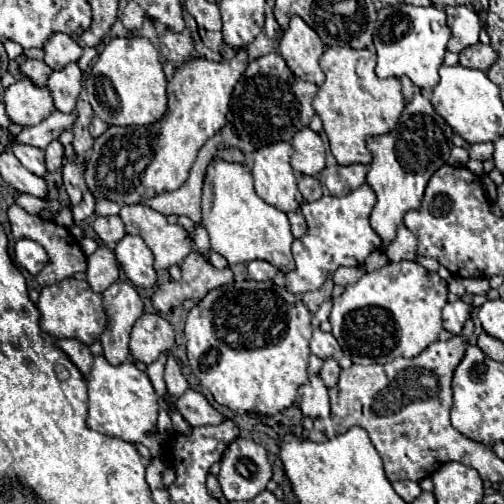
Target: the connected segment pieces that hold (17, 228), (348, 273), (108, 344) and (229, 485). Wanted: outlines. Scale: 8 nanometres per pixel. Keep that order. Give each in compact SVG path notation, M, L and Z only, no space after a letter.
M12 203L12 205L8 207L8 219L10 219L10 225L12 225L12 235L14 235L14 239L24 239L24 235L26 235L28 239L40 243L40 245L46 249L50 261L48 261L48 265L36 275L36 281L38 281L42 287L44 287L44 285L54 285L54 283L58 283L58 281L62 281L62 279L66 279L66 277L78 273L78 271L86 271L86 255L82 253L78 241L70 235L70 231L68 231L66 227L62 227L62 225L50 221L50 219L42 219L40 215L30 215L30 213L26 213L22 207L18 207L16 203Z
M340 267L334 275L332 275L332 281L336 283L336 285L352 285L352 283L356 283L360 277L364 275L364 269L360 269L360 267Z
M116 281L104 293L104 305L108 313L108 327L100 337L104 347L104 357L110 365L120 365L128 361L130 331L136 317L144 311L144 303L136 293L134 285L126 281Z
M236 437L228 449L224 451L222 455L222 461L220 461L220 473L218 473L218 483L222 487L222 493L228 501L250 501L254 499L260 491L266 489L268 481L272 479L272 465L268 461L268 455L266 455L266 449L252 441L252 439L242 439L242 437Z

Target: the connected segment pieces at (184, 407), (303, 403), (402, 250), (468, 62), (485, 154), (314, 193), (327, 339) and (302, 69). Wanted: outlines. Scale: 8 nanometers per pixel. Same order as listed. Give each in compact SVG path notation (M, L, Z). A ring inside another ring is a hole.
M188 389L176 403L178 413L192 425L192 427L200 427L200 425L220 425L226 421L226 417L222 413L218 413L202 393Z
M310 375L310 381L298 389L300 395L300 409L306 417L318 419L328 417L330 413L330 401L328 401L328 389L320 381L318 375Z
M404 225L398 229L398 235L394 243L384 251L388 261L416 261L418 257L418 239L414 233L410 233Z
M476 43L460 53L462 67L472 67L472 69L480 69L480 71L488 71L496 63L496 59L498 59L496 51L484 43Z
M478 143L478 145L470 145L468 153L470 153L470 157L472 157L472 159L486 161L486 159L492 159L494 145L492 145L492 143Z
M300 175L298 177L298 189L300 189L304 201L308 201L308 203L322 197L322 185L320 185L320 181L316 177L304 177L304 175Z
M314 329L314 335L310 339L310 351L320 359L330 359L330 357L342 355L342 349L340 349L338 341L334 339L334 335L324 333L320 329Z
M298 15L290 19L288 31L278 43L278 53L296 77L316 85L324 83L324 73L318 65L318 59L324 53L324 43L320 41L318 33Z

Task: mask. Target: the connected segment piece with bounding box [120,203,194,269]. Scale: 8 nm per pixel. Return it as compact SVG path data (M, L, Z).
M138 203L138 205L124 205L122 211L120 211L120 219L124 221L128 235L142 237L144 243L150 247L150 251L156 257L156 261L154 261L156 269L168 269L172 265L182 265L186 255L194 249L194 241L190 239L188 231L182 225L168 223L162 213L154 211L148 205L142 205L142 203Z

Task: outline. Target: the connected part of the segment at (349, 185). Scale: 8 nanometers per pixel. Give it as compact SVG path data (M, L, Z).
M334 165L334 167L326 167L326 169L320 173L320 181L322 181L322 185L324 185L324 181L326 181L328 175L338 175L340 181L344 183L344 189L354 191L354 189L358 189L358 187L364 183L366 173L368 173L368 167L366 167L366 165L348 165L348 167Z

